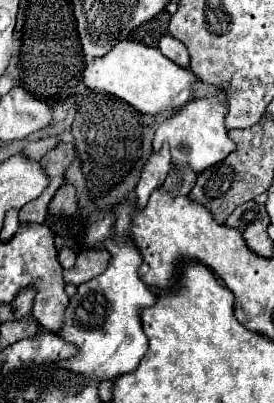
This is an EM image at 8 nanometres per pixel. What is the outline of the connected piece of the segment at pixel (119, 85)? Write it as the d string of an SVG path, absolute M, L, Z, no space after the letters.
M120 41L114 51L90 61L84 69L86 87L116 95L136 107L140 113L152 117L164 111L174 113L182 109L188 101L196 99L192 85L196 85L198 81L200 79L190 69L174 65L156 47L148 47L136 41Z

